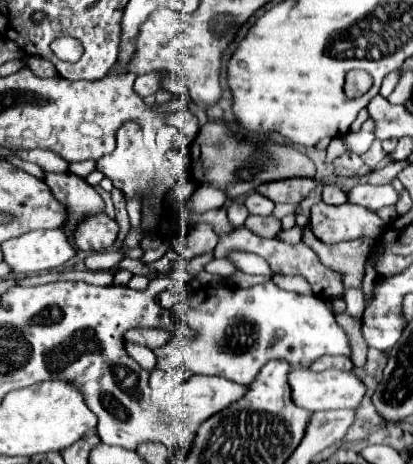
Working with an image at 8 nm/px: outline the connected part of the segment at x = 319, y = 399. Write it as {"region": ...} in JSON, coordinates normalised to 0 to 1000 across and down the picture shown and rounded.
{"region":[[[709,795],[700,804],[705,860],[719,877],[743,886],[792,886],[792,881],[860,881],[884,847],[884,830],[845,800],[782,800],[763,804],[753,795]]]}

